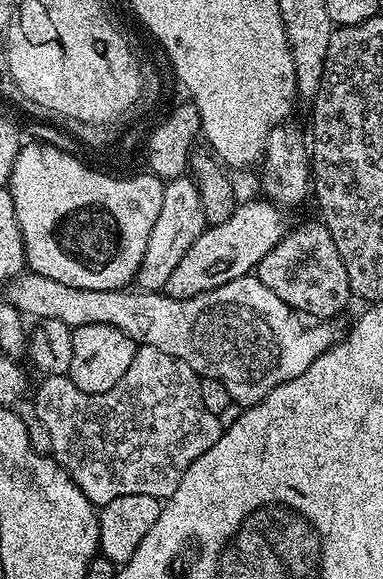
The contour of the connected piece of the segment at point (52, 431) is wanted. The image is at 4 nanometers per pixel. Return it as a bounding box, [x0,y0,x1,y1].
[35,346,206,508]

